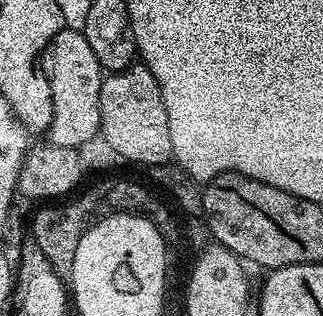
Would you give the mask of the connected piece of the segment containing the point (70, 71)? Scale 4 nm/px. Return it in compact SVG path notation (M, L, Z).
M67 28L52 37L52 45L46 51L46 62L52 65L52 123L48 125L46 138L54 146L77 147L86 144L100 133L100 89L106 74L98 64L86 36L79 30Z

